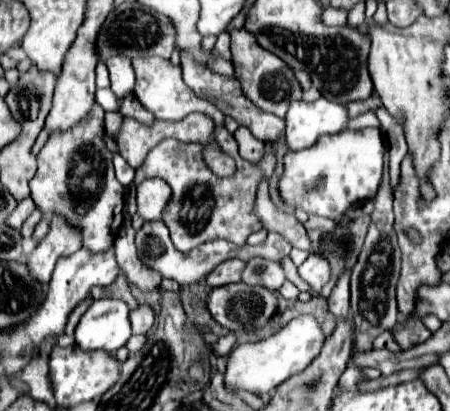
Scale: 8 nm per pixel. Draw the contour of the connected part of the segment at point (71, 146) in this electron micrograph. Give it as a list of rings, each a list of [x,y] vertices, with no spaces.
[[[95,102],[91,112],[69,130],[55,130],[37,154],[37,172],[29,180],[31,198],[43,214],[63,214],[81,228],[83,246],[93,252],[107,252],[123,222],[123,192],[113,172],[113,158],[103,140],[105,110]]]

